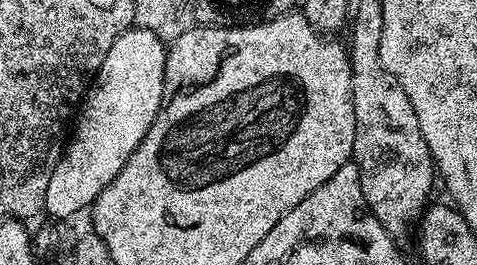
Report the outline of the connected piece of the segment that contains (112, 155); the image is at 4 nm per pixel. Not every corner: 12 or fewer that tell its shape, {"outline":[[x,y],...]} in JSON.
{"outline":[[116,37],[52,169],[45,214],[85,212],[162,107],[167,44]]}

